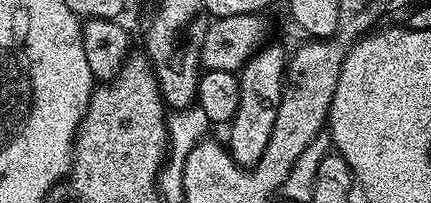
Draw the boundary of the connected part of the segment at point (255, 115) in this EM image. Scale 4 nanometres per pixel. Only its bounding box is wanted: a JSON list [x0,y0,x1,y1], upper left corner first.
[227,42,287,170]

